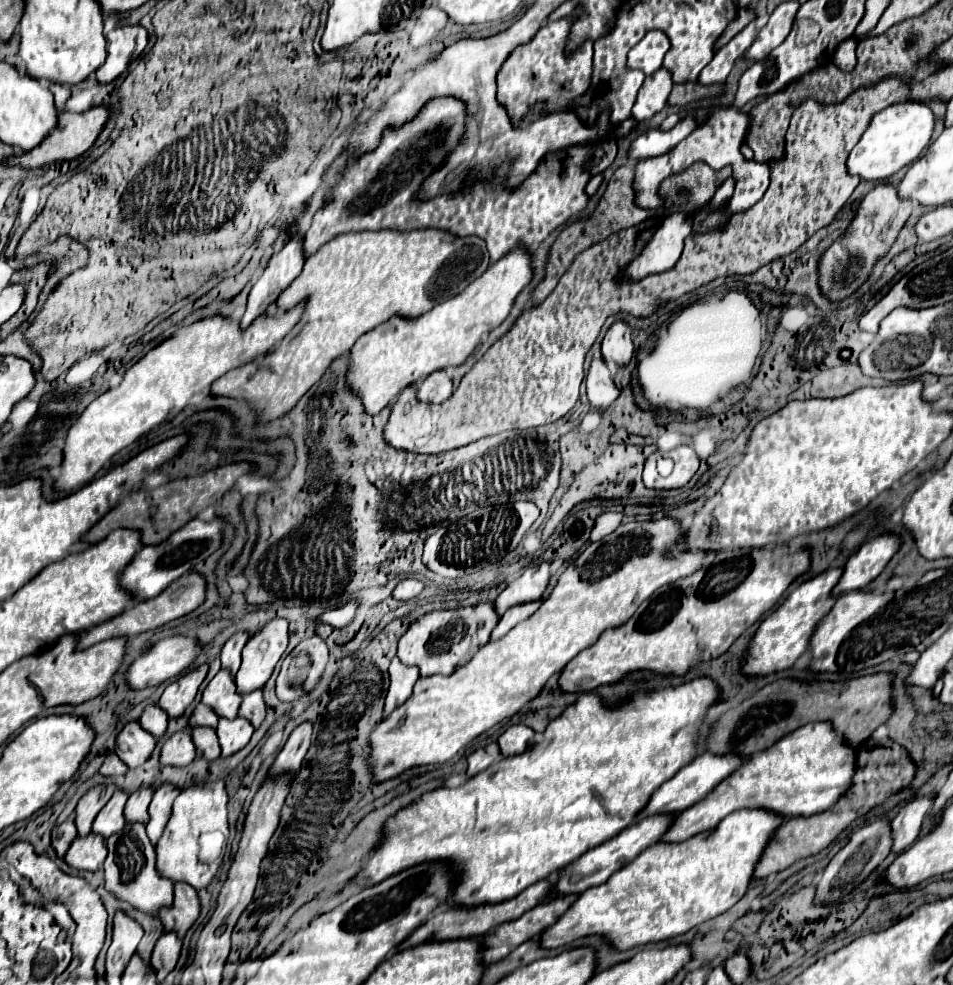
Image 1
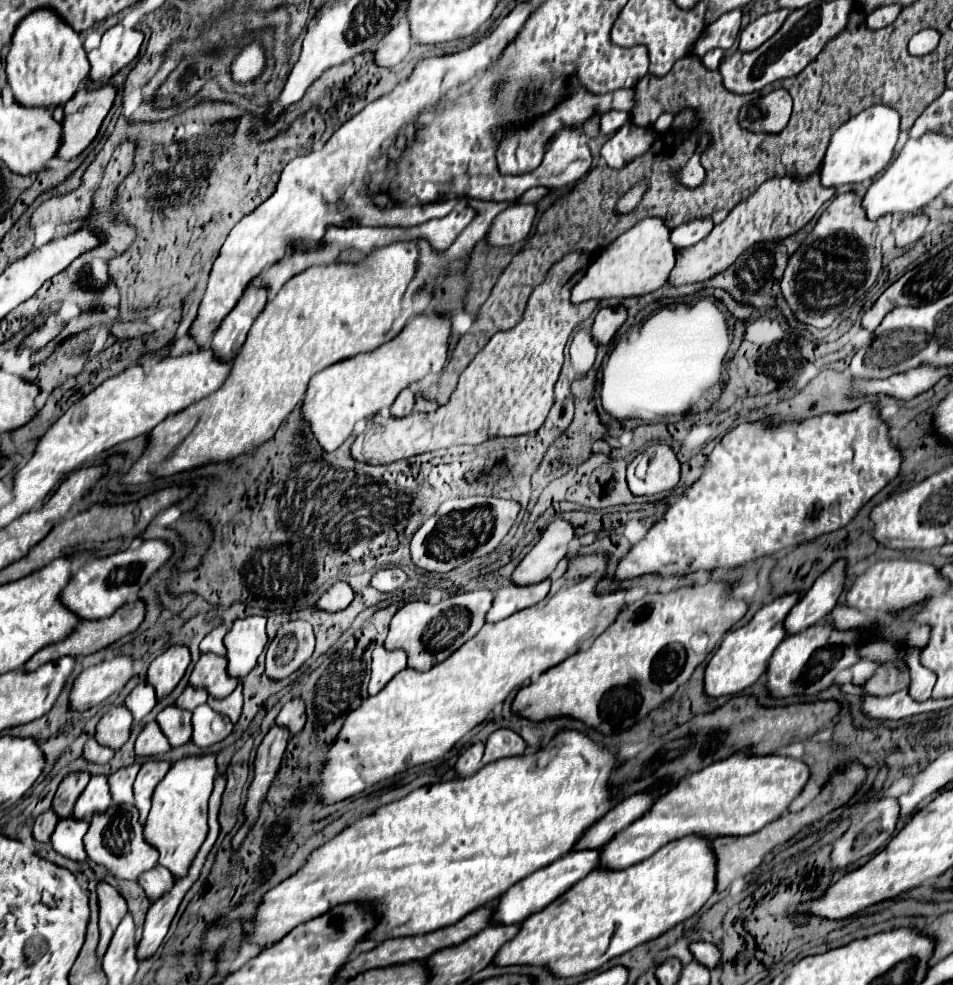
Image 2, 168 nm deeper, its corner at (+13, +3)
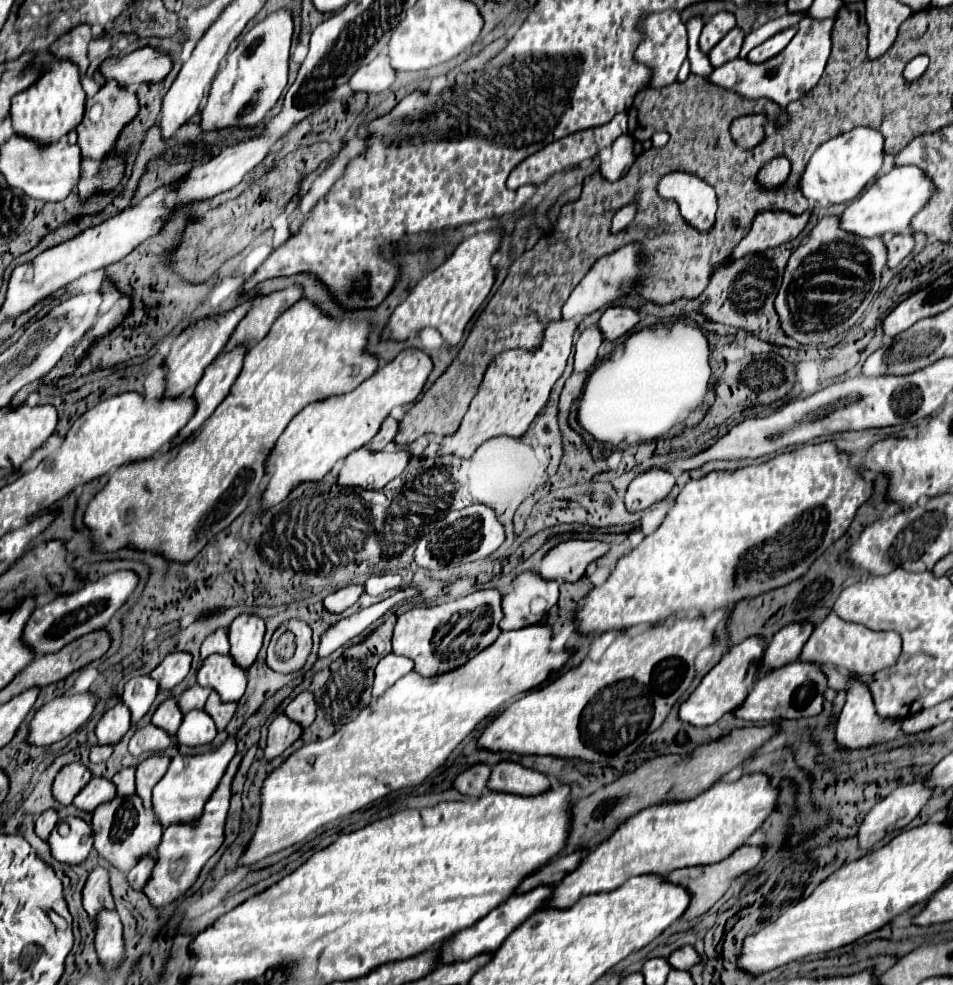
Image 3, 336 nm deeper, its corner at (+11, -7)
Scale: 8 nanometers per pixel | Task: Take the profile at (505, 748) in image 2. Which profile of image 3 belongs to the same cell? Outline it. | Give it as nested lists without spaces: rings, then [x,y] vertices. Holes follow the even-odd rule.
[[[513,762],[497,764],[489,780],[491,792],[499,790],[505,794],[519,794],[519,796],[537,796],[541,792],[547,792],[549,788],[551,782],[547,776]]]

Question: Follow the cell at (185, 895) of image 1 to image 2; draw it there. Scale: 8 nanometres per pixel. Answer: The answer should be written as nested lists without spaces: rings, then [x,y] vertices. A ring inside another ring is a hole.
[[[157,864],[157,868],[141,874],[139,886],[145,890],[149,902],[153,902],[153,900],[161,898],[163,892],[169,892],[169,888],[173,888],[173,880],[175,880],[173,874],[167,868]]]

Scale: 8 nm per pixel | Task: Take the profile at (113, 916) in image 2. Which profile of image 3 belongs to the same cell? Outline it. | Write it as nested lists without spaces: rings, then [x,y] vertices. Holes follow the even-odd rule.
[[[97,866],[87,876],[87,882],[83,886],[83,908],[89,914],[89,918],[95,918],[99,910],[107,908],[113,910],[113,896],[109,890],[109,872],[103,866]]]

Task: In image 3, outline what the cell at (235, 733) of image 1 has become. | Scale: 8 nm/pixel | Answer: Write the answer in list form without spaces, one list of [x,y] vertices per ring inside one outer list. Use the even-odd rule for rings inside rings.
[[[191,710],[191,714],[183,716],[183,722],[175,734],[177,744],[183,746],[201,746],[201,744],[209,744],[217,734],[215,722],[209,714],[205,714],[205,710]],[[193,712],[201,712],[199,716],[193,718]]]

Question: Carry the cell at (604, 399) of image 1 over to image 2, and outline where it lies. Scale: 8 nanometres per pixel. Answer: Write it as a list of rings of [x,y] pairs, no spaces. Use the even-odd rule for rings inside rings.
[[[579,330],[571,342],[569,348],[571,354],[571,362],[575,366],[575,374],[579,378],[585,378],[587,372],[591,370],[593,362],[595,362],[595,354],[597,354],[597,344],[593,342],[591,334],[585,330]]]

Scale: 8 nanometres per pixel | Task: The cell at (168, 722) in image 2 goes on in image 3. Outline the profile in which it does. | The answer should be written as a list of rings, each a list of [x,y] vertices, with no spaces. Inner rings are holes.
[[[167,698],[165,702],[161,702],[151,718],[151,722],[163,730],[167,730],[171,736],[175,736],[179,724],[183,722],[183,714],[177,706],[177,700],[175,698]]]

